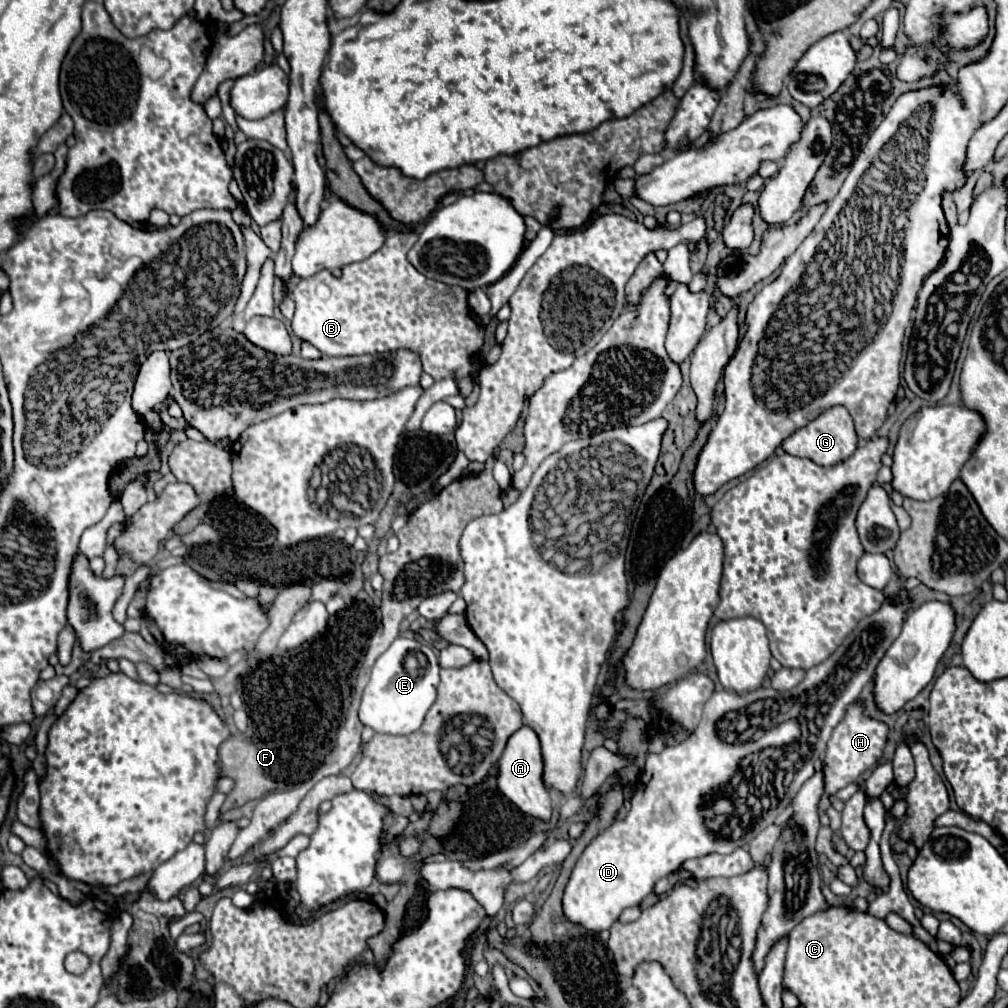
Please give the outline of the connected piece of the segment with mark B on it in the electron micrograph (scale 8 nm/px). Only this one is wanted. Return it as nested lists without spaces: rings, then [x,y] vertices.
[[[412,229],[390,231],[384,247],[376,251],[370,259],[350,263],[342,267],[342,275],[336,277],[330,271],[314,273],[302,279],[294,287],[296,313],[292,319],[292,331],[302,339],[312,343],[322,355],[328,357],[344,357],[344,355],[374,355],[398,349],[410,349],[422,361],[422,369],[434,377],[434,381],[442,381],[452,377],[460,381],[472,375],[472,381],[480,385],[480,375],[474,369],[474,355],[484,345],[484,329],[468,307],[468,291],[464,287],[446,285],[442,281],[434,281],[424,277],[410,261],[408,251],[418,239],[418,233]]]

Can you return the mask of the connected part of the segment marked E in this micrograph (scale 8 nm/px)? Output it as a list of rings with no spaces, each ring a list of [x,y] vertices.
[[[398,637],[374,663],[370,681],[362,691],[362,701],[358,707],[362,725],[372,727],[376,733],[388,735],[410,735],[418,731],[428,709],[436,701],[436,687],[440,683],[438,671],[438,657],[430,645],[422,645],[420,641],[408,637]]]

